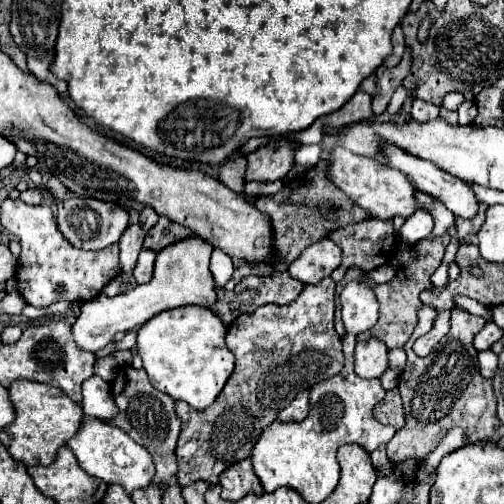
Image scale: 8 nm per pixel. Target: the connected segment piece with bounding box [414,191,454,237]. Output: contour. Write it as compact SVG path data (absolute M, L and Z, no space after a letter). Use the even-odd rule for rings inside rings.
M418 191L418 193L414 193L414 199L416 199L416 203L418 205L422 205L424 209L428 209L430 211L430 215L434 217L434 231L432 231L432 237L438 237L438 235L442 235L448 227L452 227L454 225L454 213L450 213L444 205L442 205L442 201L438 201L436 197L432 197L432 195L428 195L428 193L422 193L422 191Z

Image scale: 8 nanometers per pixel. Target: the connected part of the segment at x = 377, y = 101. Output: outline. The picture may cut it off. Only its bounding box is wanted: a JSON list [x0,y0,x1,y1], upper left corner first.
[372,49,412,115]

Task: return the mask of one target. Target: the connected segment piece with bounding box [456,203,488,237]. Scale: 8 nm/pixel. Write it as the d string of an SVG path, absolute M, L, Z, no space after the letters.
M478 203L478 213L472 219L456 217L456 237L466 237L472 231L478 231L480 225L482 225L482 221L484 221L484 211L486 209L488 209L486 203Z

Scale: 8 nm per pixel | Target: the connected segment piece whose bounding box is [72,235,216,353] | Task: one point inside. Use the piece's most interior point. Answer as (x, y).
(181, 277)

